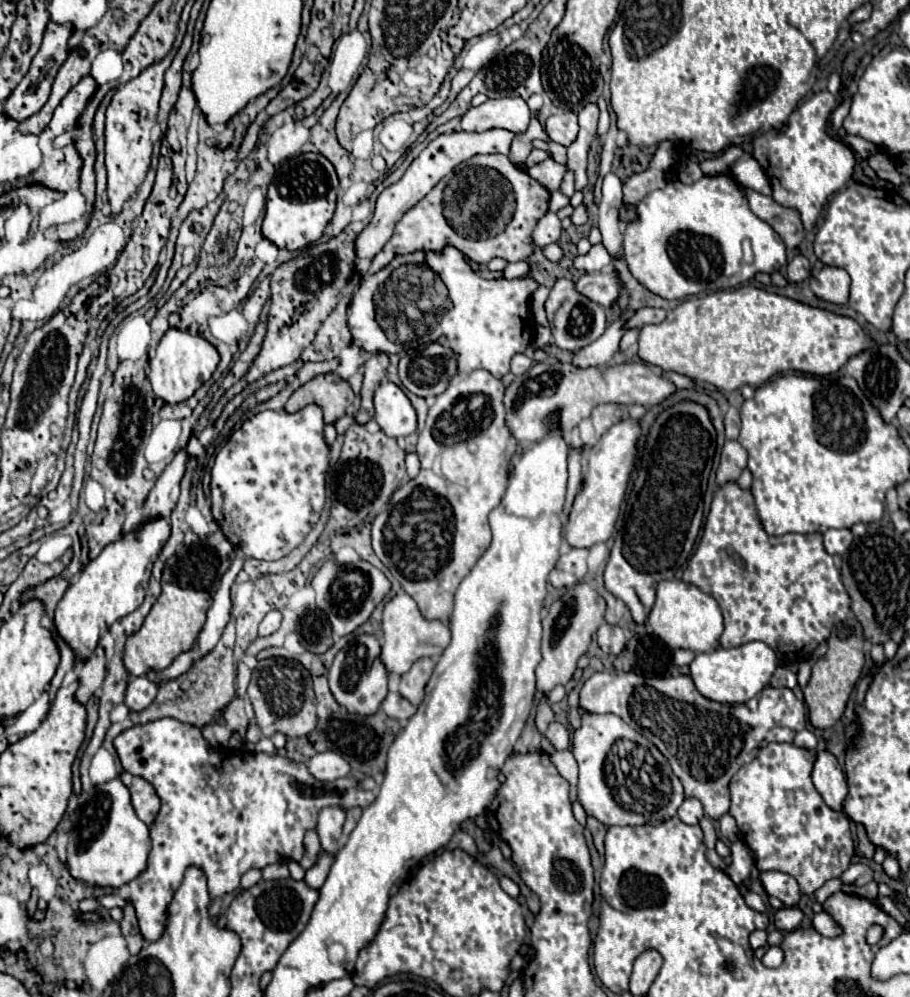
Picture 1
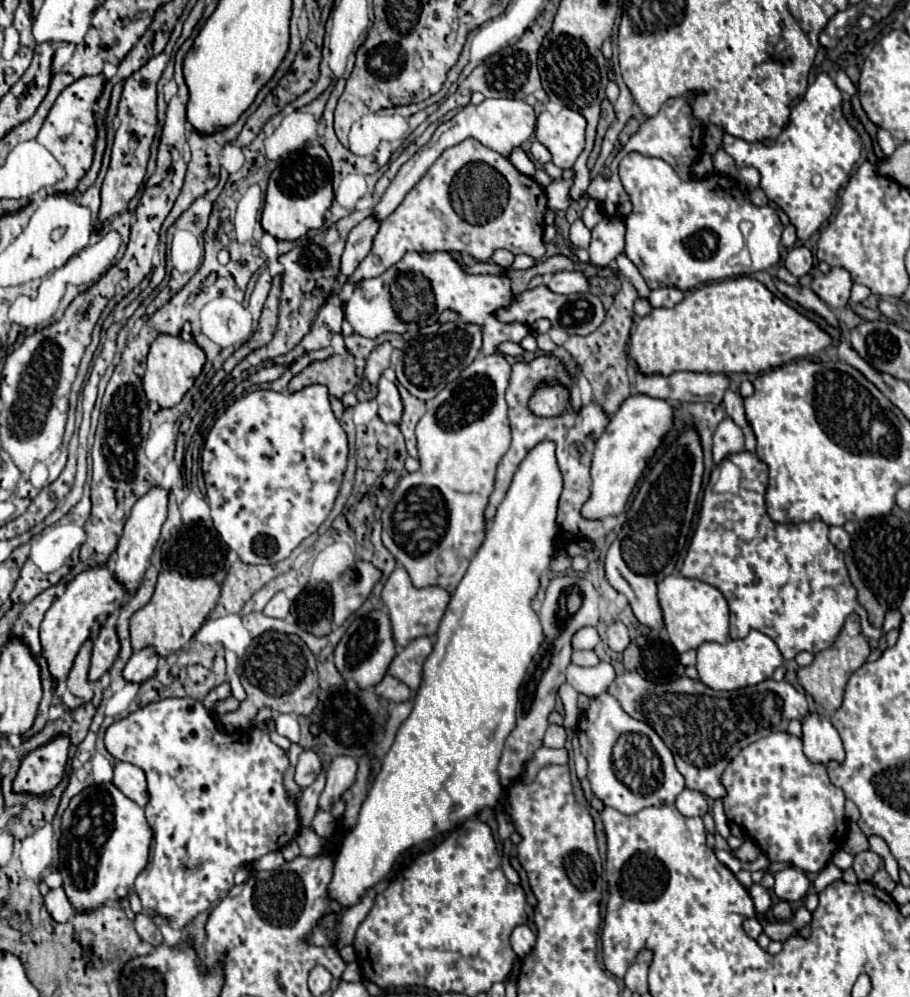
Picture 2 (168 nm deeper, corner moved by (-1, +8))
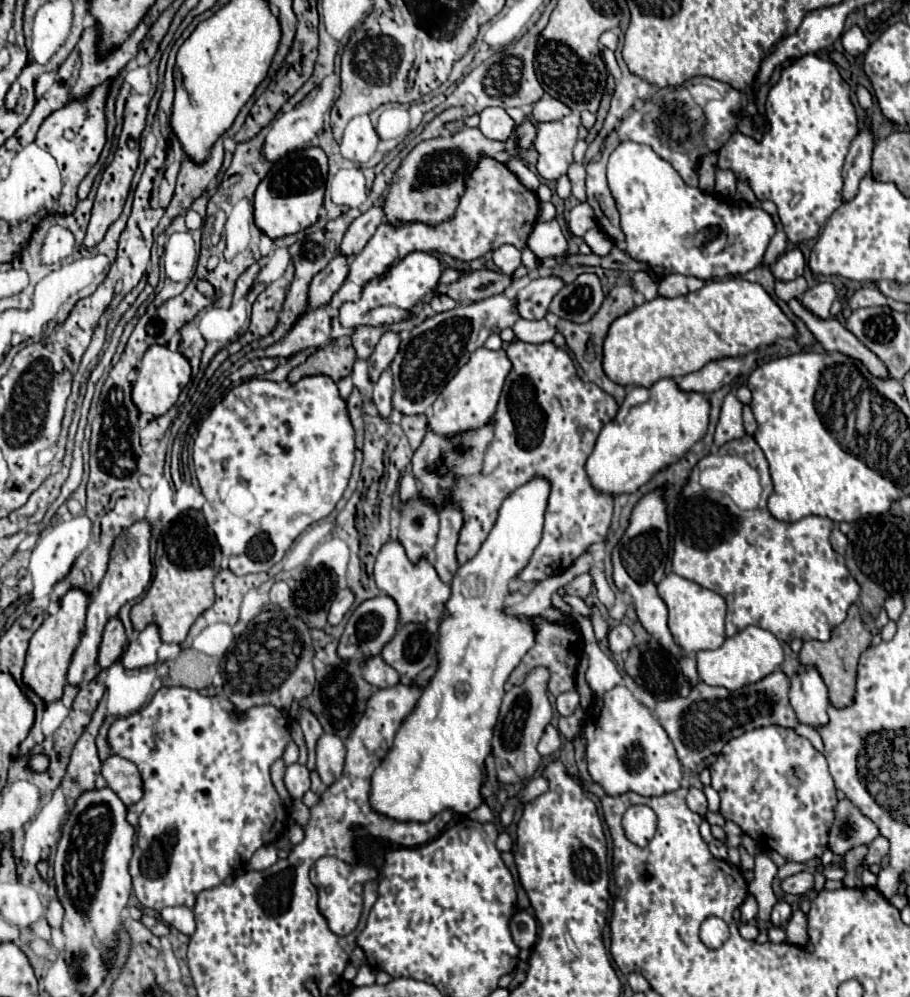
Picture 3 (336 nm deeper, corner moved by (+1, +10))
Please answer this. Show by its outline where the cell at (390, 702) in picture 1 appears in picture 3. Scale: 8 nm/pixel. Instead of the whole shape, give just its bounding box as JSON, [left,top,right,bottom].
[361,656,399,688]

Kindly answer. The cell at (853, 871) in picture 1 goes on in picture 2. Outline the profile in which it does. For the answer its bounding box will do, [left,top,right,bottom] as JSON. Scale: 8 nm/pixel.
[853,850,881,882]

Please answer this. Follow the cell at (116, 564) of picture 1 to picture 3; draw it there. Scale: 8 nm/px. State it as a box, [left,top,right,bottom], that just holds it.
[23,590,89,702]

